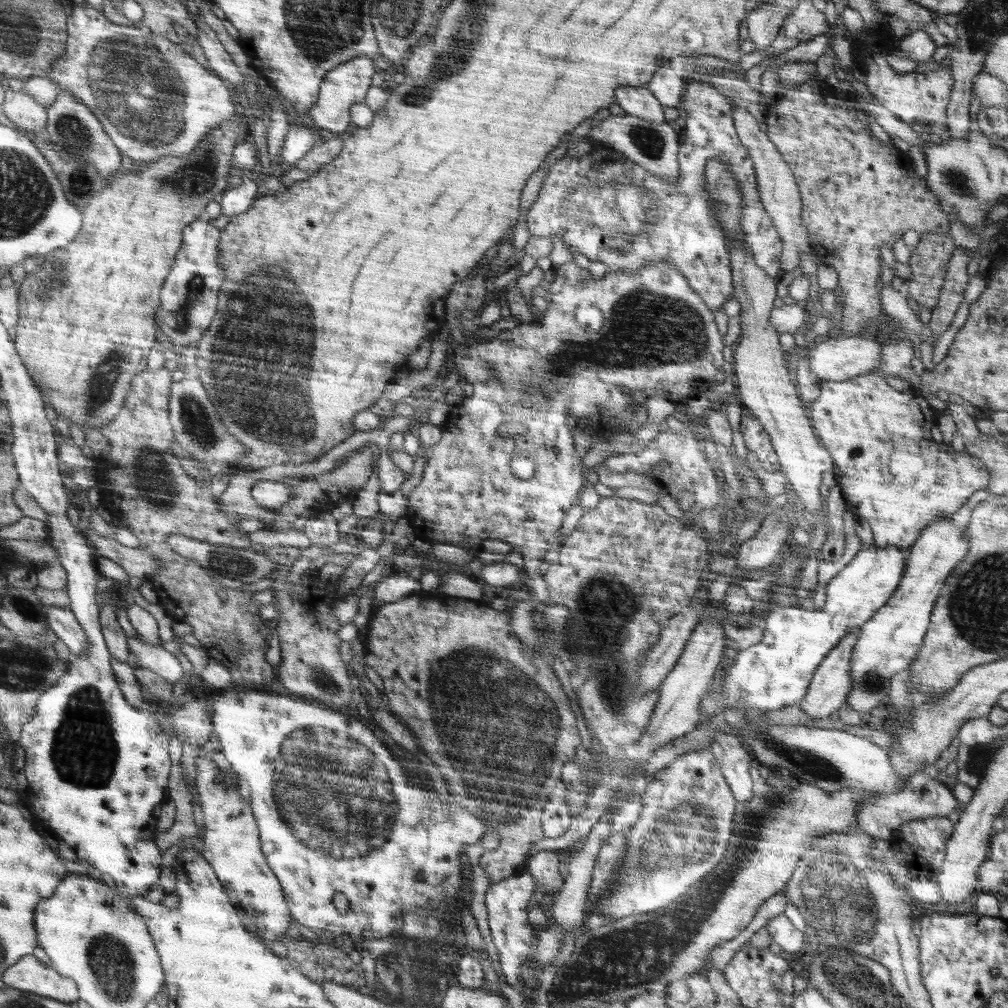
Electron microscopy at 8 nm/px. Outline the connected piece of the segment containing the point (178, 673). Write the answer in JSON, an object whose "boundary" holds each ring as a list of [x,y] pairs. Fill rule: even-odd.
{"boundary":[[[129,638],[128,642],[133,652],[132,662],[136,666],[150,668],[174,683],[186,678],[187,673],[180,658],[171,651],[165,650],[164,646],[150,646],[138,638]]]}

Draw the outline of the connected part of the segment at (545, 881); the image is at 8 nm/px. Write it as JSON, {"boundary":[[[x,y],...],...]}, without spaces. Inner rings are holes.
{"boundary":[[[555,851],[538,852],[527,861],[527,870],[534,876],[544,892],[554,890],[554,894],[563,886],[565,878],[560,873],[560,859]]]}

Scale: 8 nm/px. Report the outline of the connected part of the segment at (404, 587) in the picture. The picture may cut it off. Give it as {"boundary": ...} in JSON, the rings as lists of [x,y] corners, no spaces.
{"boundary":[[[390,570],[386,576],[380,580],[375,588],[376,597],[372,604],[372,613],[384,604],[396,602],[400,598],[419,592],[421,586],[419,580],[414,580],[410,575],[399,576]]]}

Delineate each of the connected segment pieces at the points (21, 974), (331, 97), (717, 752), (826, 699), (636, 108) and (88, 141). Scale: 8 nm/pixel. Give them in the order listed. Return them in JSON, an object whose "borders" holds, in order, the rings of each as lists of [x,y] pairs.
{"borders":[[[[28,955],[22,961],[7,970],[2,978],[7,985],[18,989],[32,991],[50,998],[56,998],[60,1001],[75,1005],[81,999],[81,992],[78,981],[74,978],[66,977],[54,966],[46,966],[38,956]]],[[[366,55],[354,57],[351,61],[332,69],[320,85],[319,100],[308,111],[306,121],[329,136],[346,135],[352,129],[350,108],[353,104],[362,103],[366,98],[368,89],[372,86],[372,74],[374,64]]],[[[719,735],[710,744],[712,754],[723,767],[723,774],[735,799],[740,804],[746,804],[752,800],[752,778],[750,777],[750,764],[752,757],[743,748],[742,742],[733,735]]],[[[859,630],[849,633],[843,641],[840,641],[831,653],[827,654],[819,669],[815,671],[814,680],[811,681],[810,688],[807,690],[807,696],[803,700],[797,702],[802,712],[806,712],[812,720],[820,720],[820,718],[828,718],[830,714],[842,708],[847,702],[848,693],[851,692],[853,686],[853,675],[849,666],[851,653],[854,643],[859,636]]],[[[619,86],[615,92],[615,103],[626,115],[636,116],[655,124],[666,122],[662,104],[646,86]]],[[[62,90],[59,99],[49,107],[48,113],[46,134],[50,142],[94,163],[105,178],[116,176],[118,170],[123,171],[121,149],[116,146],[115,140],[108,134],[98,116],[72,91]]]]}

